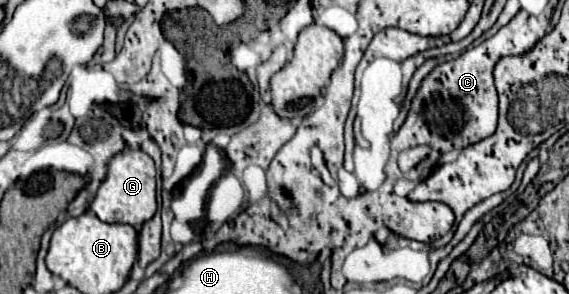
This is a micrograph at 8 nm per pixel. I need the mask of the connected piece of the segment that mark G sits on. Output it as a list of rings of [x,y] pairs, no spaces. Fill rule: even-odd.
[[[126,149],[120,155],[112,157],[108,177],[98,187],[98,193],[90,205],[96,217],[104,223],[128,223],[142,225],[152,219],[156,213],[156,167],[154,159],[142,149]]]

